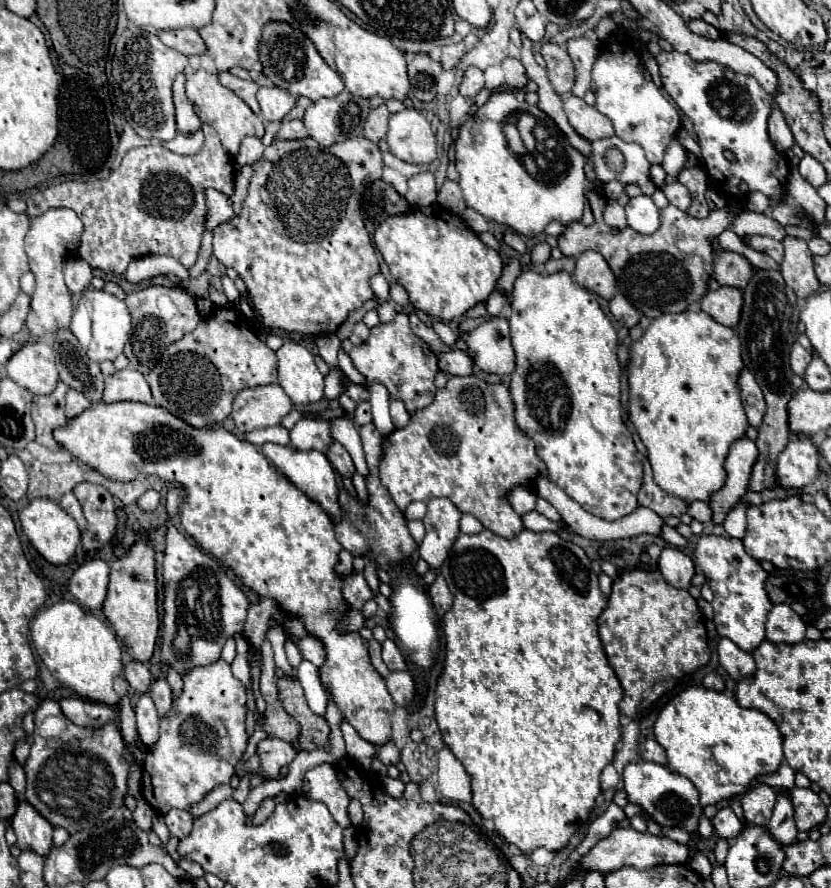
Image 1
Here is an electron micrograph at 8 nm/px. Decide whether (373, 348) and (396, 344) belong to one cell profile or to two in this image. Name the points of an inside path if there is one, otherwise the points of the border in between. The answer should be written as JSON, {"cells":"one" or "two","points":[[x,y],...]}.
{"cells":"one","points":[[386,344]]}

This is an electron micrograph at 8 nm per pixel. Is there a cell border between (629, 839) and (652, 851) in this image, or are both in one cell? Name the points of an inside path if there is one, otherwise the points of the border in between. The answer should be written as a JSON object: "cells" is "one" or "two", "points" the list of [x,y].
{"cells":"one","points":[[641,845]]}

